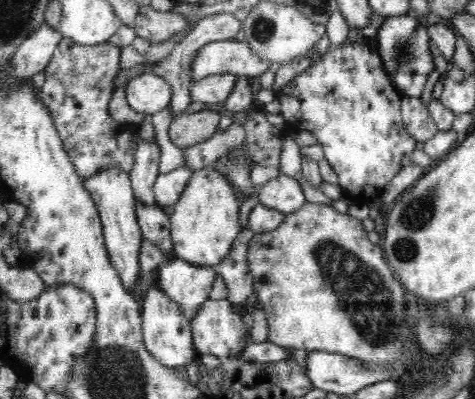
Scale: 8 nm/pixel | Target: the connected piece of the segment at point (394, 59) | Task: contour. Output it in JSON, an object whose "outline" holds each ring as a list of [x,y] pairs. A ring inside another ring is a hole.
{"outline":[[[410,11],[405,15],[386,18],[377,30],[377,38],[379,40],[378,53],[386,74],[396,86],[396,91],[402,96],[420,97],[428,76],[436,70],[434,58],[428,51],[428,44],[431,40],[423,18],[413,16]]]}

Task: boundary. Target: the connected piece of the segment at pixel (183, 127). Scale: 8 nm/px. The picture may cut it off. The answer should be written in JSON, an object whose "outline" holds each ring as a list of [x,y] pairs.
{"outline":[[[204,109],[193,113],[184,113],[171,120],[169,138],[171,142],[182,148],[193,146],[208,140],[214,133],[225,112]]]}

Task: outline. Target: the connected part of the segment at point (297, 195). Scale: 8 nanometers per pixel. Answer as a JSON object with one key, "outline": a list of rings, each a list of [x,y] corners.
{"outline":[[[283,173],[266,182],[259,193],[257,198],[260,204],[284,214],[294,213],[307,203],[301,183]]]}

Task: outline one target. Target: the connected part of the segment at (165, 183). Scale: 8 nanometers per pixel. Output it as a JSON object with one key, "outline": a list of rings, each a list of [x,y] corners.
{"outline":[[[179,167],[168,174],[159,174],[153,187],[156,206],[164,209],[174,205],[186,189],[193,172],[192,169]]]}

